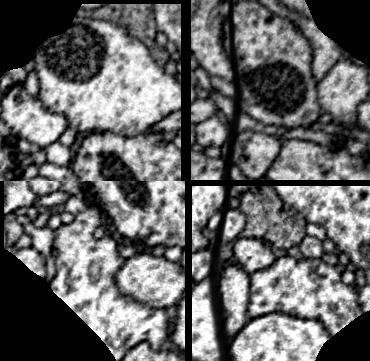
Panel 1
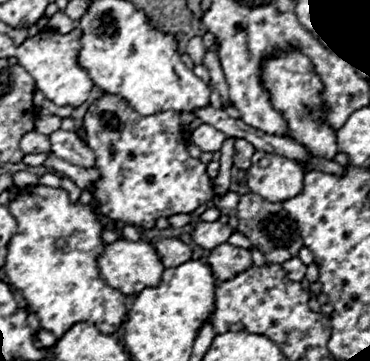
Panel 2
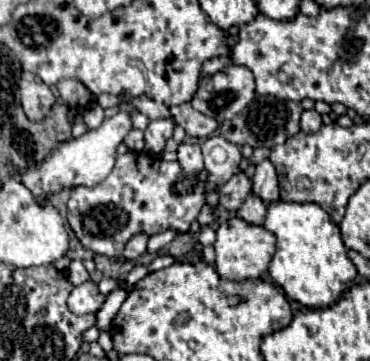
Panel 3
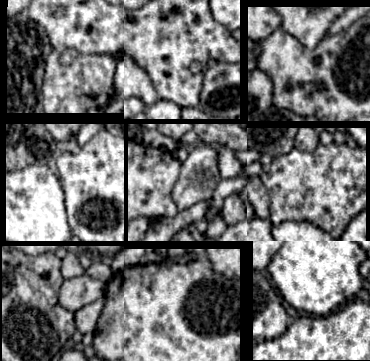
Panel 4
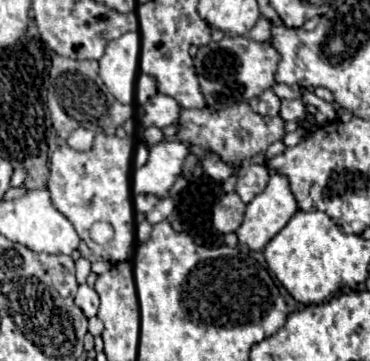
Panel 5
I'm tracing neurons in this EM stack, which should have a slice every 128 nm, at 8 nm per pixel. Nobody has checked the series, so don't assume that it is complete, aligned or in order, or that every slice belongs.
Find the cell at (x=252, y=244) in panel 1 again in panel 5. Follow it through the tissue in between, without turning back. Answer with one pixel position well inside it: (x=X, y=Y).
(x=253, y=179)

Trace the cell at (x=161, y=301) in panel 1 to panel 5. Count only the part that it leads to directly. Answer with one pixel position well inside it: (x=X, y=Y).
(x=270, y=212)

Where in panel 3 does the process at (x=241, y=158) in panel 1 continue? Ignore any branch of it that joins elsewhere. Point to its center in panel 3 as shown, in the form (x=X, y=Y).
(x=224, y=95)

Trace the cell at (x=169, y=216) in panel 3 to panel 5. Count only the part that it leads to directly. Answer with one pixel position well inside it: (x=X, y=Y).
(x=116, y=181)

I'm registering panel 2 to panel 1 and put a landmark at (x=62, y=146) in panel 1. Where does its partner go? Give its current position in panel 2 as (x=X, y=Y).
(x=72, y=112)

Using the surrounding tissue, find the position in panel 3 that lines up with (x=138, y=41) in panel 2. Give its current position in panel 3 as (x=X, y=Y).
(x=39, y=160)

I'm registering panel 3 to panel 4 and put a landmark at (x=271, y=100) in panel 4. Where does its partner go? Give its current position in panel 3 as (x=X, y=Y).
(x=263, y=86)

